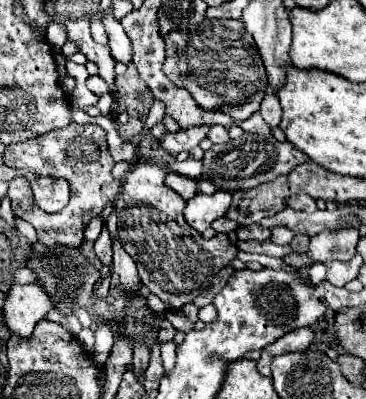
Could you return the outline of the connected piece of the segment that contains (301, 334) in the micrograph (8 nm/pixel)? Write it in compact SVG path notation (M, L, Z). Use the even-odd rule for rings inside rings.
M311 328L293 330L291 334L285 334L285 338L279 338L277 342L269 344L265 348L265 352L271 354L271 356L279 356L279 354L285 354L285 352L301 352L311 344L311 340L313 340Z

